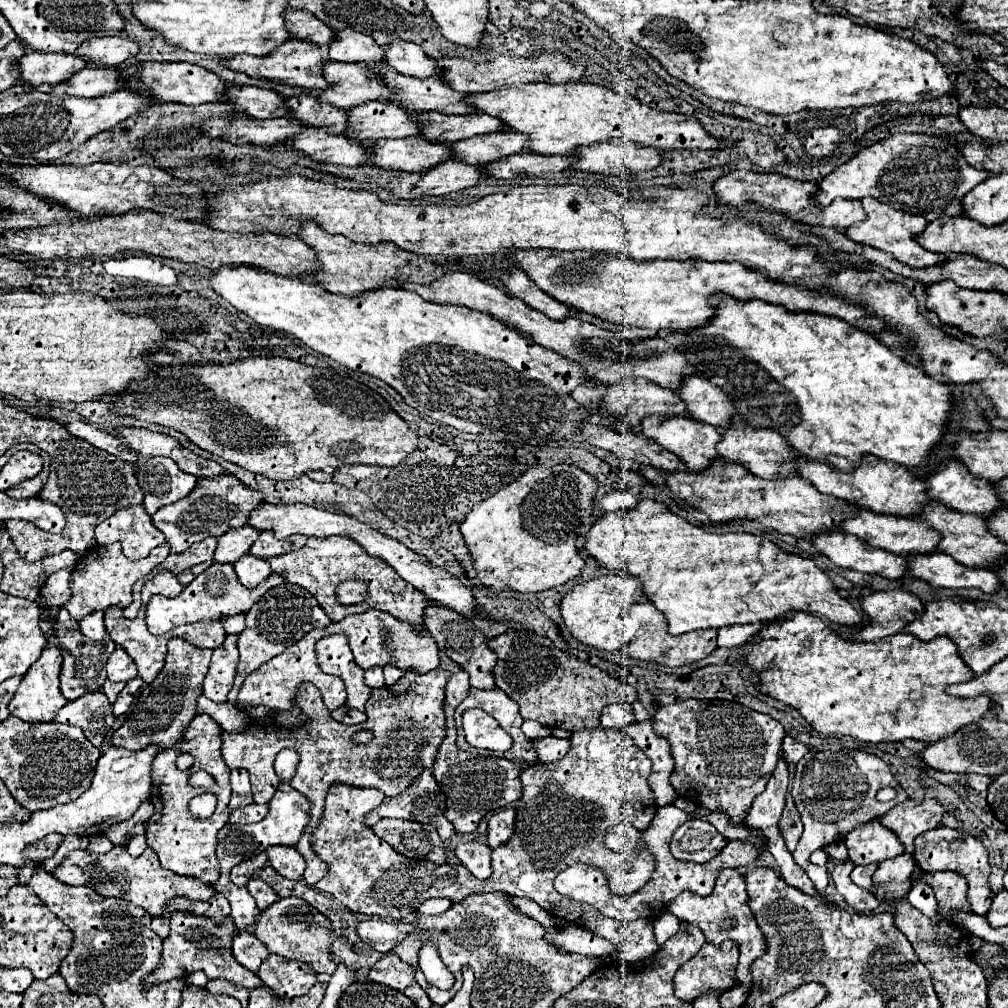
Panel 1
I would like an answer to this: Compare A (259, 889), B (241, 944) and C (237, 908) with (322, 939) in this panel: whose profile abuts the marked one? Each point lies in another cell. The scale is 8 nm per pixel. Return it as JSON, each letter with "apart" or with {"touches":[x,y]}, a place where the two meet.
{"A":{"touches":[270,905]},"B":{"touches":[260,941]},"C":{"touches":[256,919]}}

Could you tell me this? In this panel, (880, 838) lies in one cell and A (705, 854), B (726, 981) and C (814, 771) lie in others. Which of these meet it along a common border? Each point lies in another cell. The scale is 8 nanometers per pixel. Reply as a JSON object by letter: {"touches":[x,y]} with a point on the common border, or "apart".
{"A":"apart","B":"apart","C":{"touches":[857,826]}}

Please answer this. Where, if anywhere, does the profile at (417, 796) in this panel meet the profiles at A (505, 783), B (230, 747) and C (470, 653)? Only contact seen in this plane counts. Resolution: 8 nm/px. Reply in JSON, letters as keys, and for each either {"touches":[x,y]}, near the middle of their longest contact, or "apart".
{"A":{"touches":[445,800]},"B":{"touches":[409,784]},"C":"apart"}

